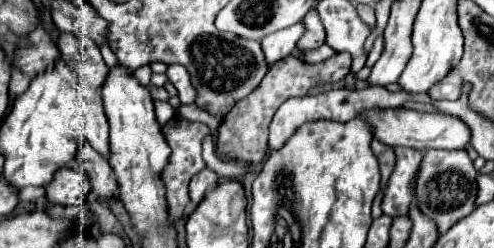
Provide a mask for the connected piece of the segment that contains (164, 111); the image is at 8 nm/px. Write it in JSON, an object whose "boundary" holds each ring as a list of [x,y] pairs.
{"boundary":[[[154,101],[154,105],[156,105],[156,121],[160,125],[166,125],[166,121],[170,121],[174,117],[172,105],[166,101]]]}

